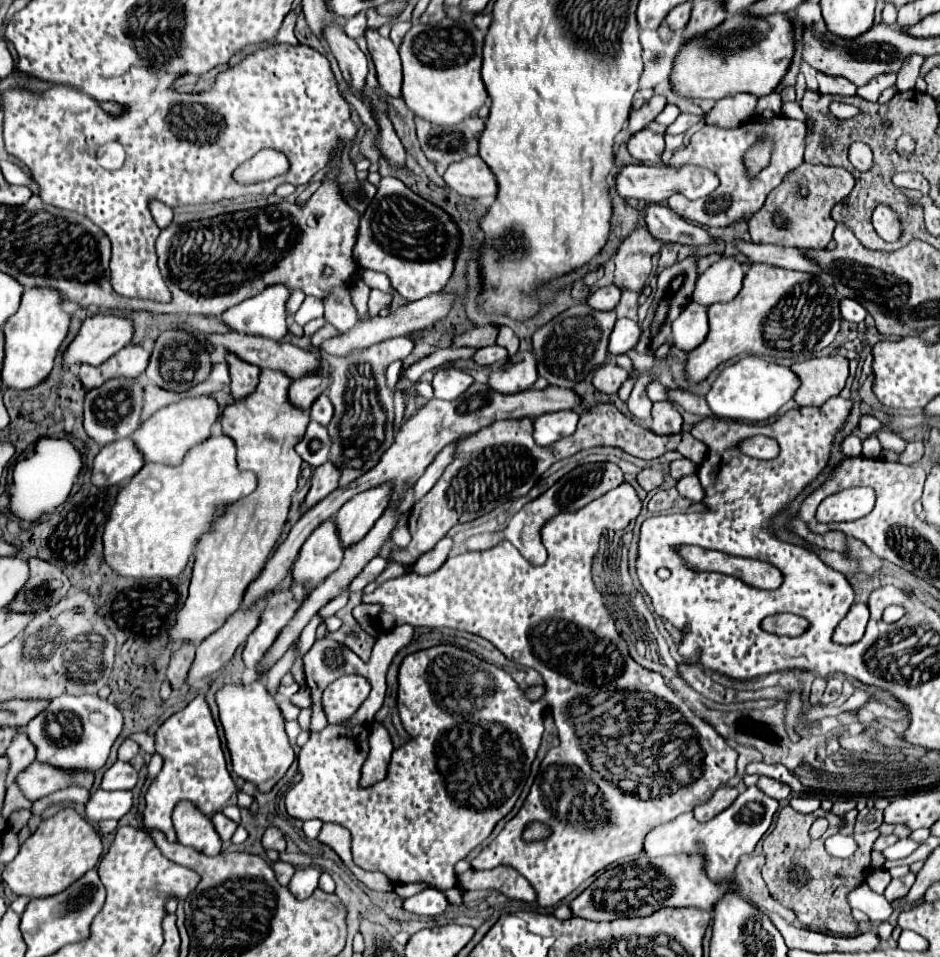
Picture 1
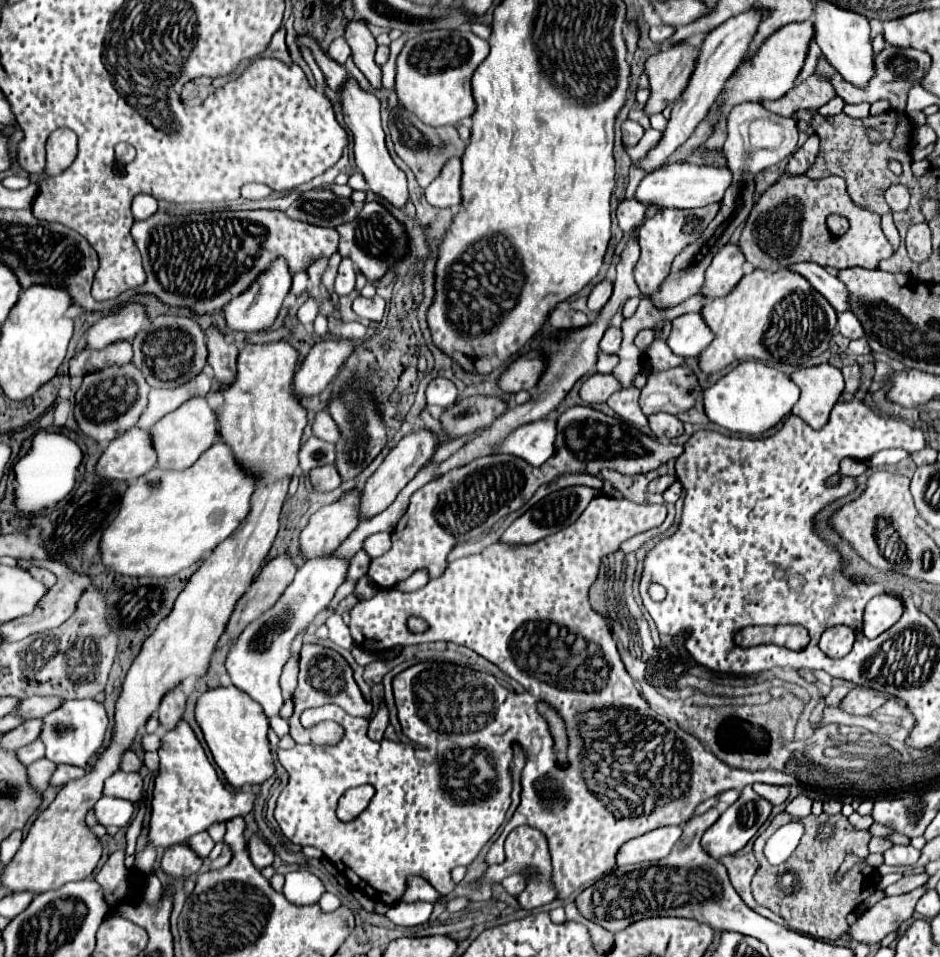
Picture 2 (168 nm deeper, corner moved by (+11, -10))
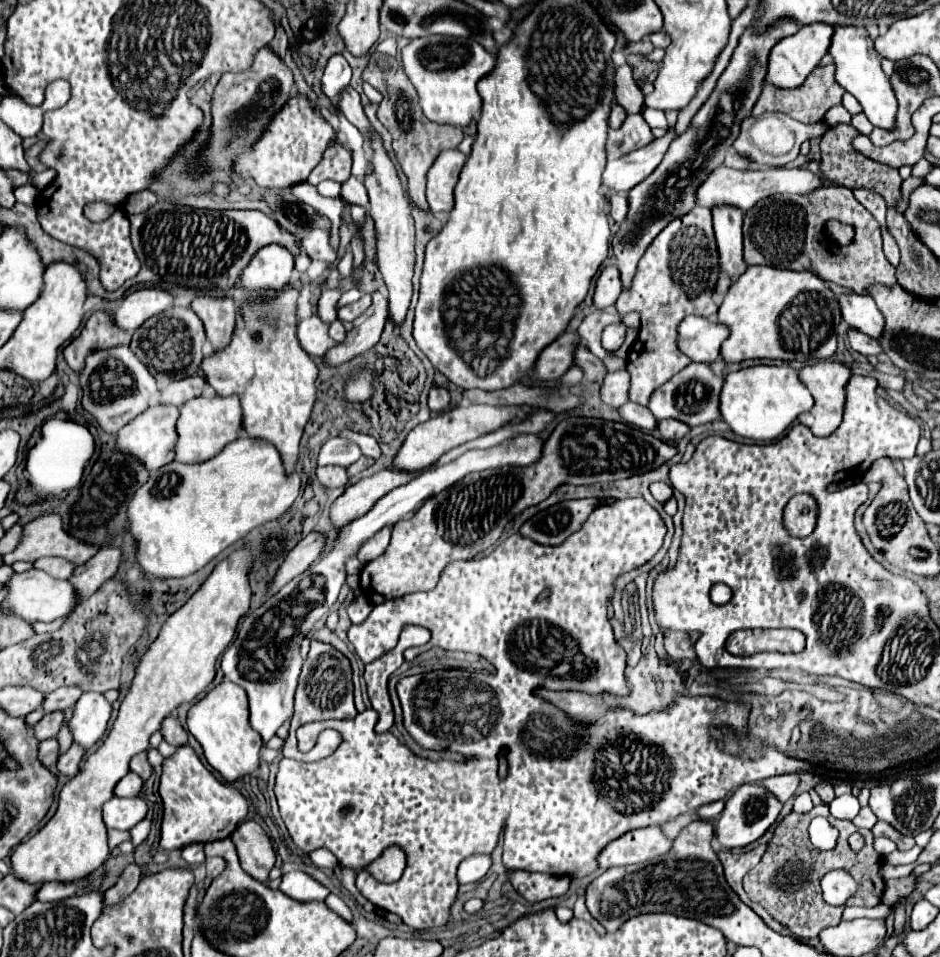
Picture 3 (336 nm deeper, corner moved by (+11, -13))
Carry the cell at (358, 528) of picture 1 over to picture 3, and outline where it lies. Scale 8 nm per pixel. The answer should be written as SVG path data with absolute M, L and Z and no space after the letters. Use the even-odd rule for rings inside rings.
M476 404L476 406L456 406L452 410L446 410L434 418L430 418L428 422L418 424L404 440L400 452L394 456L392 460L392 468L400 470L400 472L422 472L428 466L432 466L444 452L474 440L482 434L494 432L498 428L502 428L508 420L512 420L516 416L518 408L516 406L506 406L506 408L498 408L498 406L486 406L486 404Z

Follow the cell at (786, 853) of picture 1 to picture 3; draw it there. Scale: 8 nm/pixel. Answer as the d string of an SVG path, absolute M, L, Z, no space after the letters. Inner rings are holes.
M816 806L814 810L806 814L794 814L782 818L782 822L776 826L772 840L768 842L768 848L756 868L752 868L744 878L744 890L750 896L752 902L758 902L764 906L772 918L776 918L780 924L788 926L792 934L800 940L808 940L820 934L820 930L828 926L836 926L842 918L842 908L834 908L822 900L820 880L824 876L824 870L834 868L848 868L848 872L858 882L858 892L846 902L856 906L876 906L880 902L884 882L878 876L878 868L882 866L882 858L872 848L872 832L870 830L858 830L850 820L836 820L836 826L840 830L840 838L834 850L822 852L814 848L808 840L808 824L814 816L830 816L828 806ZM860 832L864 836L864 848L860 852L852 852L848 846L848 836Z

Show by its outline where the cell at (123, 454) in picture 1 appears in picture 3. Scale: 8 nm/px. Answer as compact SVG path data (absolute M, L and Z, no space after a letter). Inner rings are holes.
M150 406L144 414L134 418L134 422L126 424L116 438L116 452L134 456L140 460L146 470L158 470L166 462L174 460L174 442L176 442L176 420L178 420L178 408L176 406Z

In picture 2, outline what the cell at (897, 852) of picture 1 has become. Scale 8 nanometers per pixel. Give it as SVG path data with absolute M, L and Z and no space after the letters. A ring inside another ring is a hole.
M894 845L884 853L884 863L912 867L918 861L918 857L920 857L920 851L914 849L912 845Z

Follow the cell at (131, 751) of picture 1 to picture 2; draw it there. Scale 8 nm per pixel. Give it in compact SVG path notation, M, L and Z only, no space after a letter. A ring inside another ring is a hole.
M126 751L120 769L122 769L122 771L138 771L140 767L142 767L142 761L138 759L138 755L136 755L134 751Z

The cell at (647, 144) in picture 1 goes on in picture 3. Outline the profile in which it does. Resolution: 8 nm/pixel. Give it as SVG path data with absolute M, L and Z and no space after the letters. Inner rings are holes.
M640 114L626 116L620 130L608 132L608 148L616 148L622 154L638 150L646 146L648 142L652 142L650 126L646 124L646 120Z

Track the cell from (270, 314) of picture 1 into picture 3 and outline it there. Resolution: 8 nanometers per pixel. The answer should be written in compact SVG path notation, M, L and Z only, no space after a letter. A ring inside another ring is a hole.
M278 244L264 246L246 266L240 286L248 292L262 294L264 290L282 290L288 286L294 268L294 258Z

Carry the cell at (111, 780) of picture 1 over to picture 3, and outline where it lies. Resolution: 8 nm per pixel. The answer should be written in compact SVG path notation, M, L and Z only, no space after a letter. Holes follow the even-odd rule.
M128 772L116 784L114 794L120 796L120 798L136 798L136 796L140 796L140 790L142 790L142 778L138 774L134 774L134 772Z

